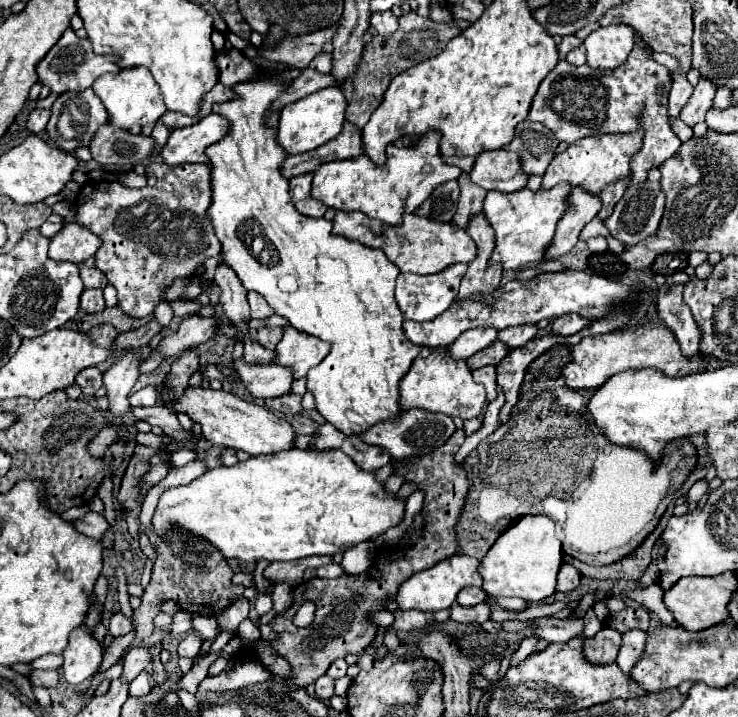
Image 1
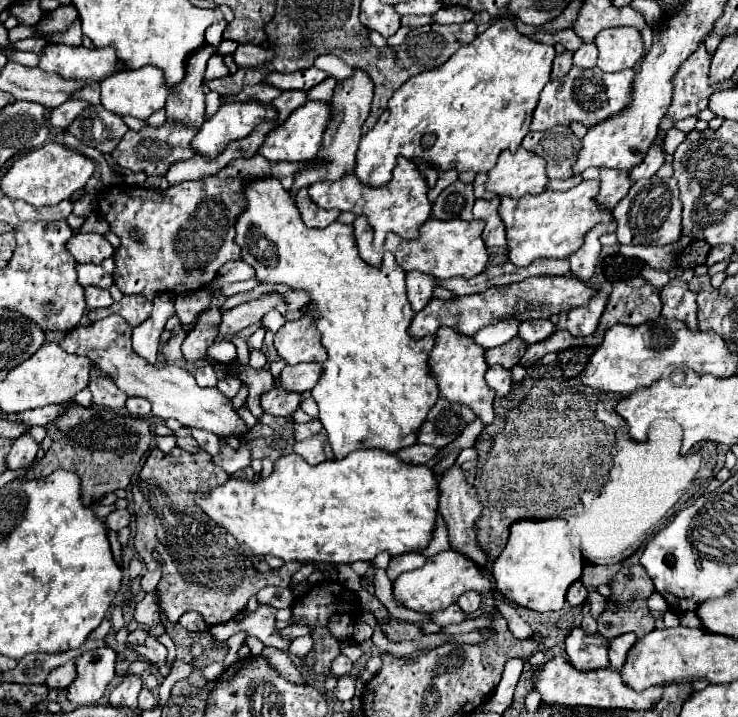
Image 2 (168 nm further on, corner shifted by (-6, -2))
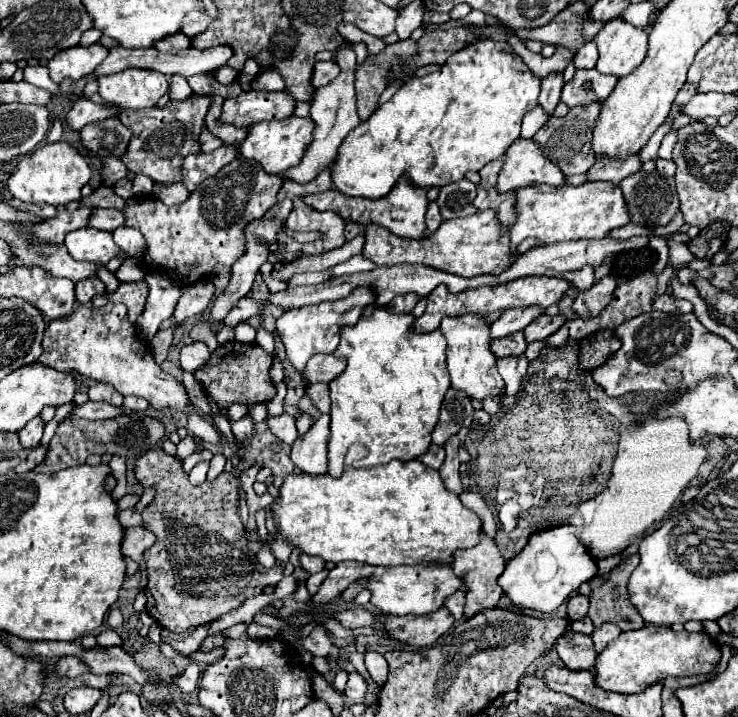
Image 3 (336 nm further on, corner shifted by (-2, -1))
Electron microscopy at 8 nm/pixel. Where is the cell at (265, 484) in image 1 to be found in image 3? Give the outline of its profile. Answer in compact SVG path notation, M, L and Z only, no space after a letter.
M393 460L393 462L387 462L387 464L379 464L379 466L371 466L371 468L351 468L351 466L345 466L343 470L343 476L341 478L331 478L329 474L319 474L319 476L311 476L311 474L289 474L281 486L281 502L277 506L273 506L273 520L281 526L281 532L283 536L287 538L287 542L293 546L293 548L301 548L301 552L305 554L311 554L311 556L321 556L323 560L331 560L331 562L345 562L345 560L357 560L357 562L365 562L365 564L371 564L371 566L401 566L401 564L445 564L445 566L451 566L453 564L453 554L455 550L463 550L463 548L471 548L479 542L479 536L481 536L481 518L465 508L459 500L457 494L449 492L445 488L445 484L441 482L441 476L437 470L433 468L427 468L423 466L419 460L411 460L411 462L399 462L399 460Z

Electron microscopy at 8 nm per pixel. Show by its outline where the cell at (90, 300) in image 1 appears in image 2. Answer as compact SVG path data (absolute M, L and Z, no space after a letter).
M85 287L85 301L89 309L97 309L97 307L111 307L113 299L109 295L107 289L99 289L99 287Z

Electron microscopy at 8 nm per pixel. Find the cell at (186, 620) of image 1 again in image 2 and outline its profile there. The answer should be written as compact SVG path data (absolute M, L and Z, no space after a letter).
M149 637L143 645L131 645L131 649L133 649L137 655L149 659L153 665L157 665L157 667L159 667L159 673L161 673L163 677L169 675L169 667L165 665L167 647L165 647L163 643L159 643L155 637Z

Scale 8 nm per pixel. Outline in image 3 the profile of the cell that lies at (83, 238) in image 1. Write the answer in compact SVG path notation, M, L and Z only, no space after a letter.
M81 228L65 236L65 246L75 260L89 260L95 264L107 264L121 248L113 242L113 234L97 228Z

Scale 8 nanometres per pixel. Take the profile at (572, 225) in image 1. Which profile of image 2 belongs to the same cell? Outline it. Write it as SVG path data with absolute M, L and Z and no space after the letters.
M599 169L599 193L595 197L595 203L601 205L601 209L613 209L629 191L631 183L625 171L613 171L613 169Z

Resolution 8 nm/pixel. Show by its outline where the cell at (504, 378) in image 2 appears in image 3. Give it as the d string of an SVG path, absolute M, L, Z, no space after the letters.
M521 354L517 358L499 358L497 360L497 370L505 380L507 394L519 392L519 384L521 384L521 378L527 374L527 366L529 366L529 360L525 358L525 354Z

